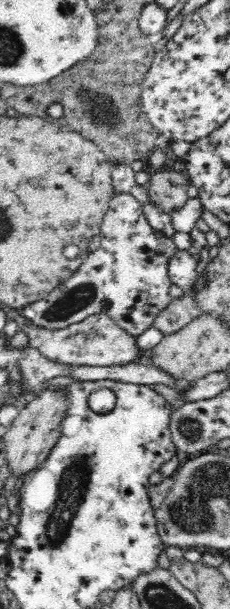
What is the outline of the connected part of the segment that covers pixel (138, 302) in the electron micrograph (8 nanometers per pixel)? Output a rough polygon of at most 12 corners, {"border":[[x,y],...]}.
{"border":[[116,192],[100,245],[16,313],[49,330],[102,312],[130,335],[173,300],[178,248]]}

